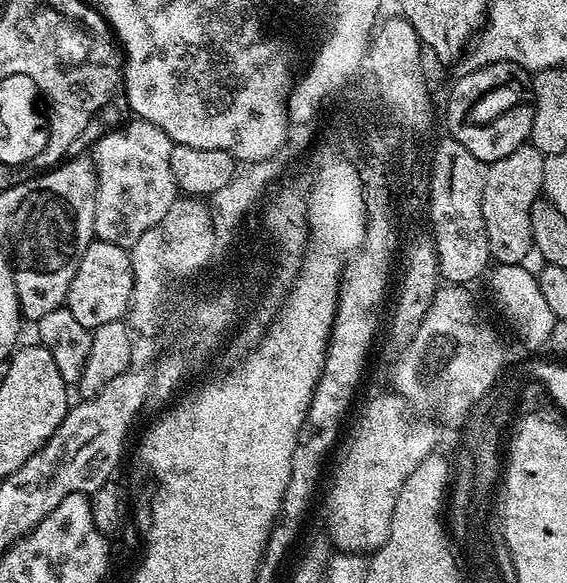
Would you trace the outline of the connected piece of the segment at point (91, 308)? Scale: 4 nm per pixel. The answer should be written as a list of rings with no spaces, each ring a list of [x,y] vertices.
[[[94,239],[79,258],[79,270],[71,278],[67,307],[82,326],[94,330],[107,322],[122,319],[128,313],[129,299],[133,296],[133,267],[128,251],[111,242]]]

